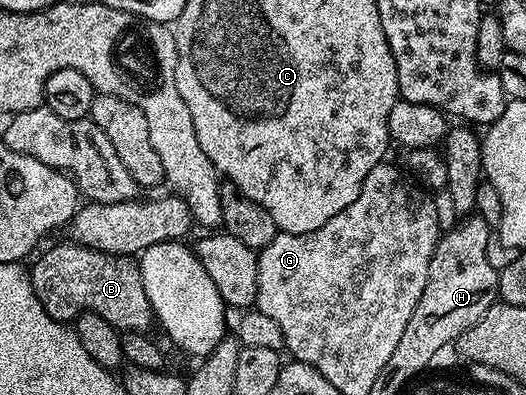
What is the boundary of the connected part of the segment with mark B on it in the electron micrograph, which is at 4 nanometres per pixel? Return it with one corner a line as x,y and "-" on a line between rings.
73,240
44,250
33,259
34,266
29,267
29,272
34,294
40,304
44,304
48,316
70,324
82,311
104,316
104,320
108,320
119,332
150,330
150,322
152,326
155,316
148,302
148,292
144,292
144,284
140,280
140,268
133,257
105,254
79,246

